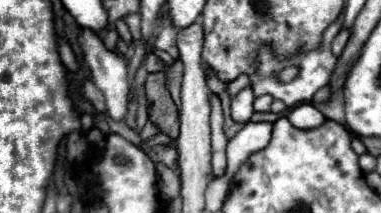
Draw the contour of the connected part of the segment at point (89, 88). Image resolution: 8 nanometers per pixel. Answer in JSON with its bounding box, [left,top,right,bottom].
[83,80,105,112]

